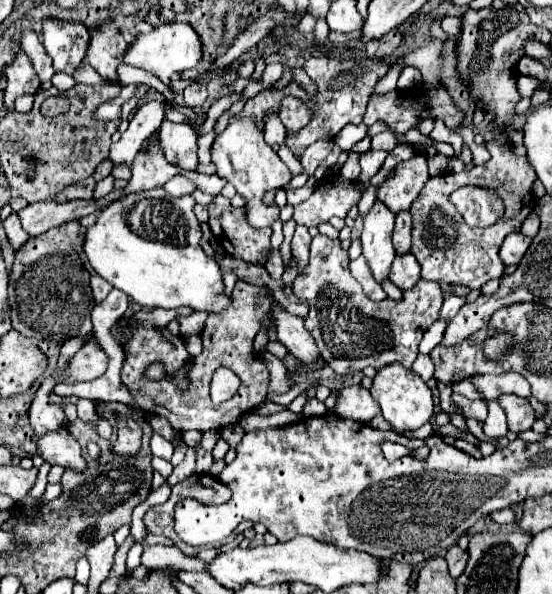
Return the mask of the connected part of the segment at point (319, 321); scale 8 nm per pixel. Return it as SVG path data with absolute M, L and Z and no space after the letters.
M316 235L312 239L312 245L310 245L308 265L304 267L304 271L292 283L296 295L300 299L308 301L310 311L304 317L304 325L312 333L320 355L324 357L324 361L336 373L342 373L342 375L352 373L352 371L362 371L366 365L370 365L374 369L380 369L380 367L384 367L388 363L394 363L394 361L398 361L398 363L402 363L404 367L410 369L412 361L418 355L418 345L422 341L424 331L438 319L438 313L440 313L440 307L442 307L442 301L444 301L440 285L420 279L416 283L416 287L402 291L400 301L384 299L380 303L374 303L364 295L360 283L350 275L348 261L350 261L348 251L344 251L340 247L340 239L330 239L326 235Z

